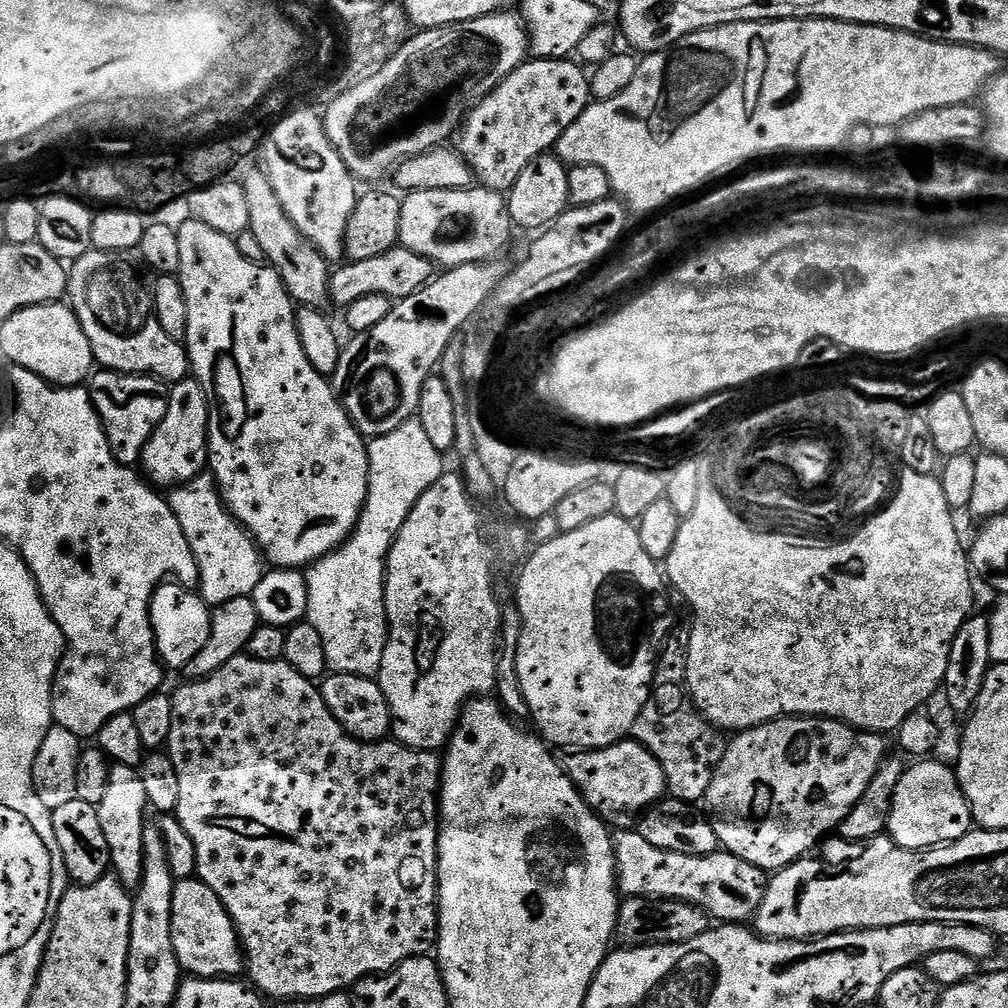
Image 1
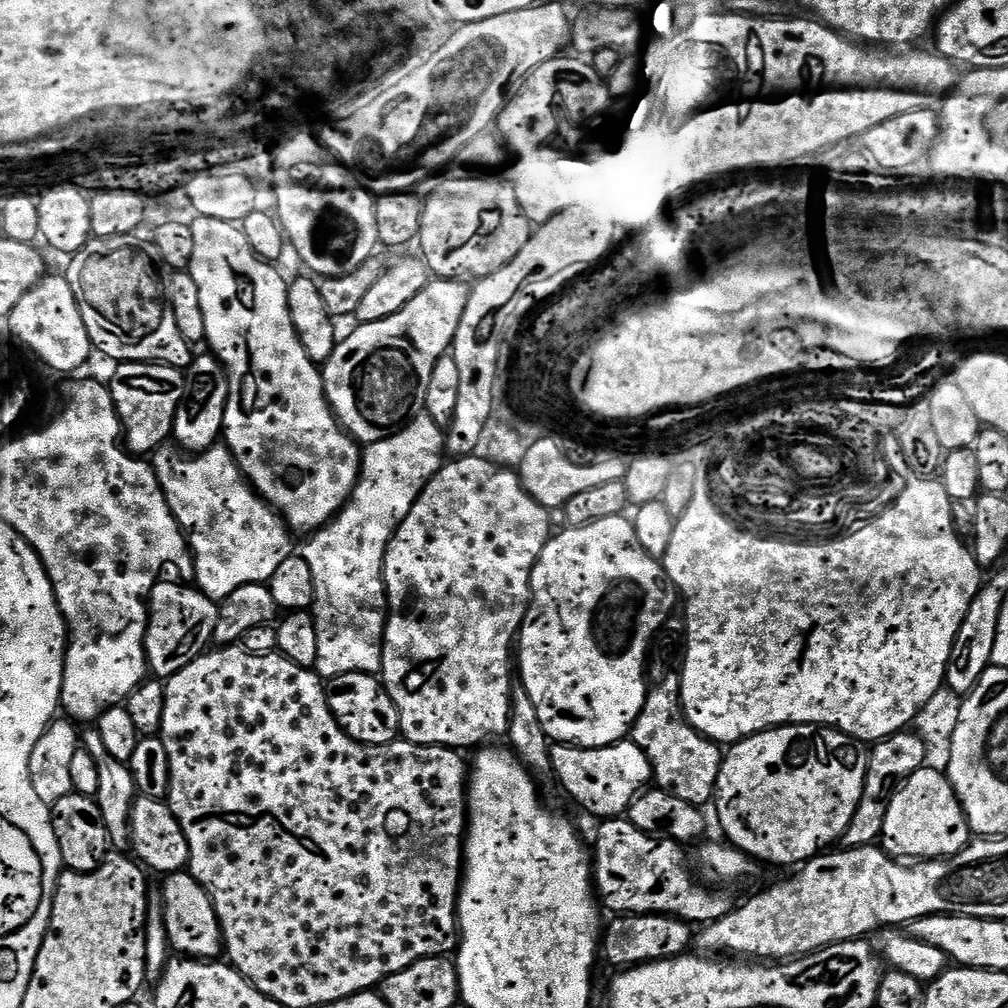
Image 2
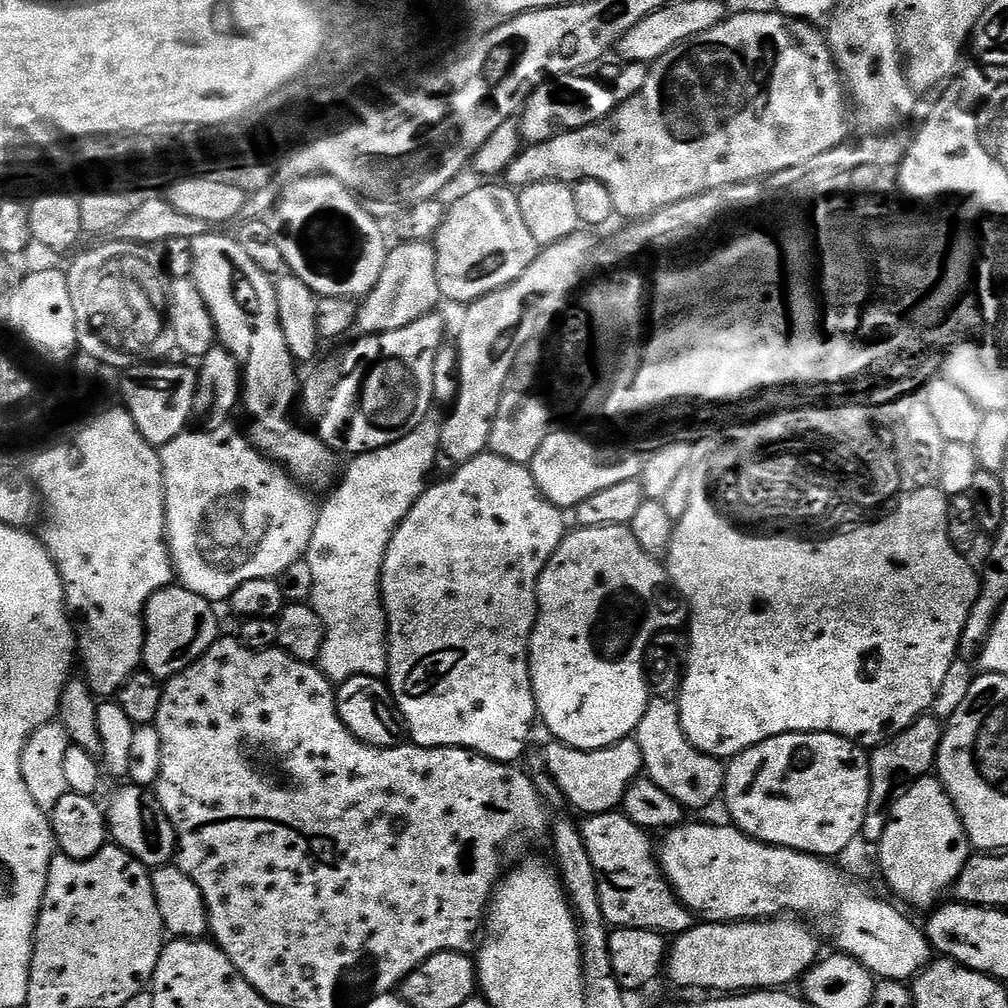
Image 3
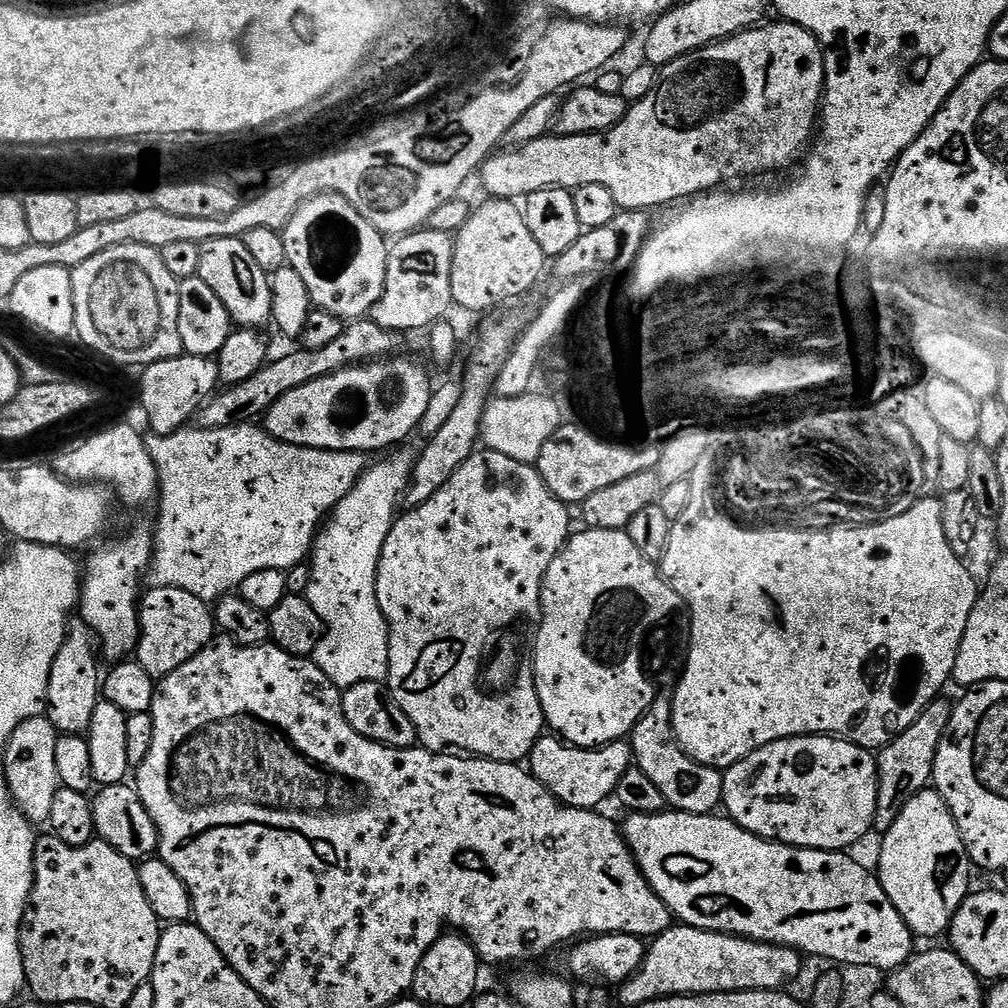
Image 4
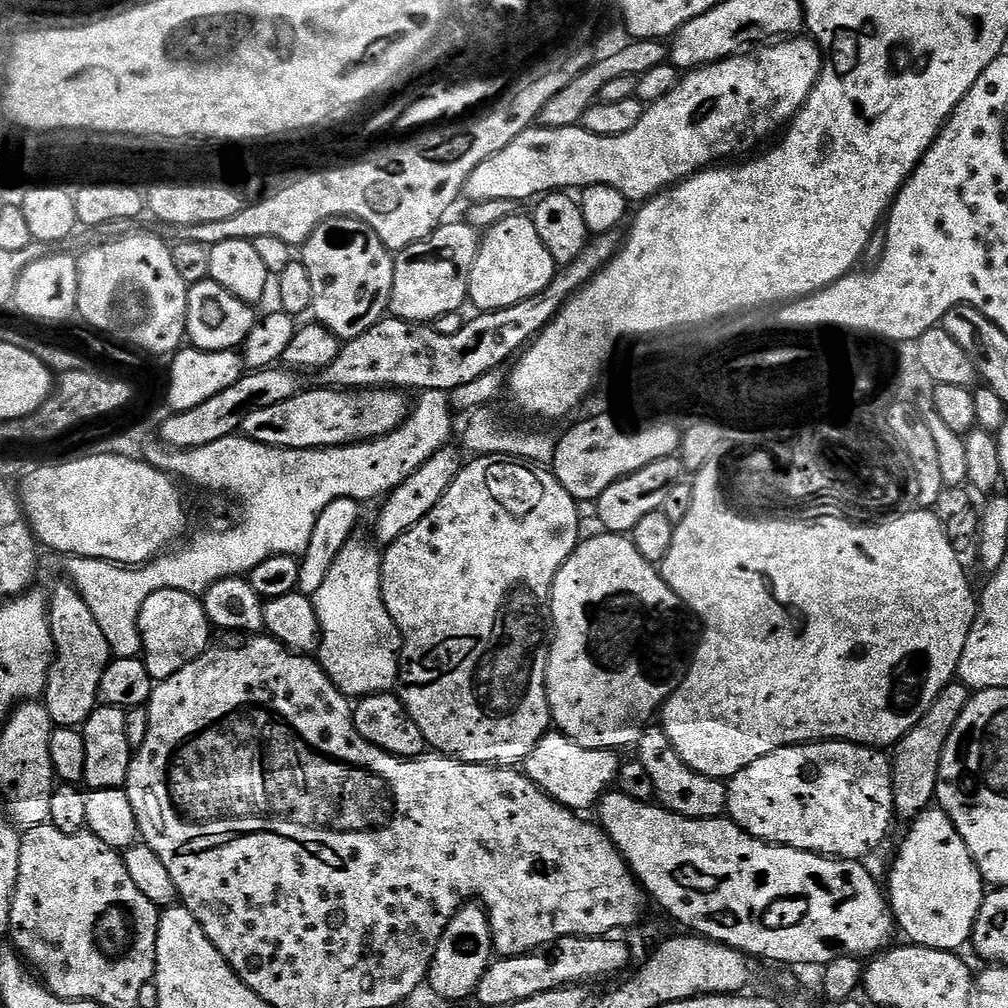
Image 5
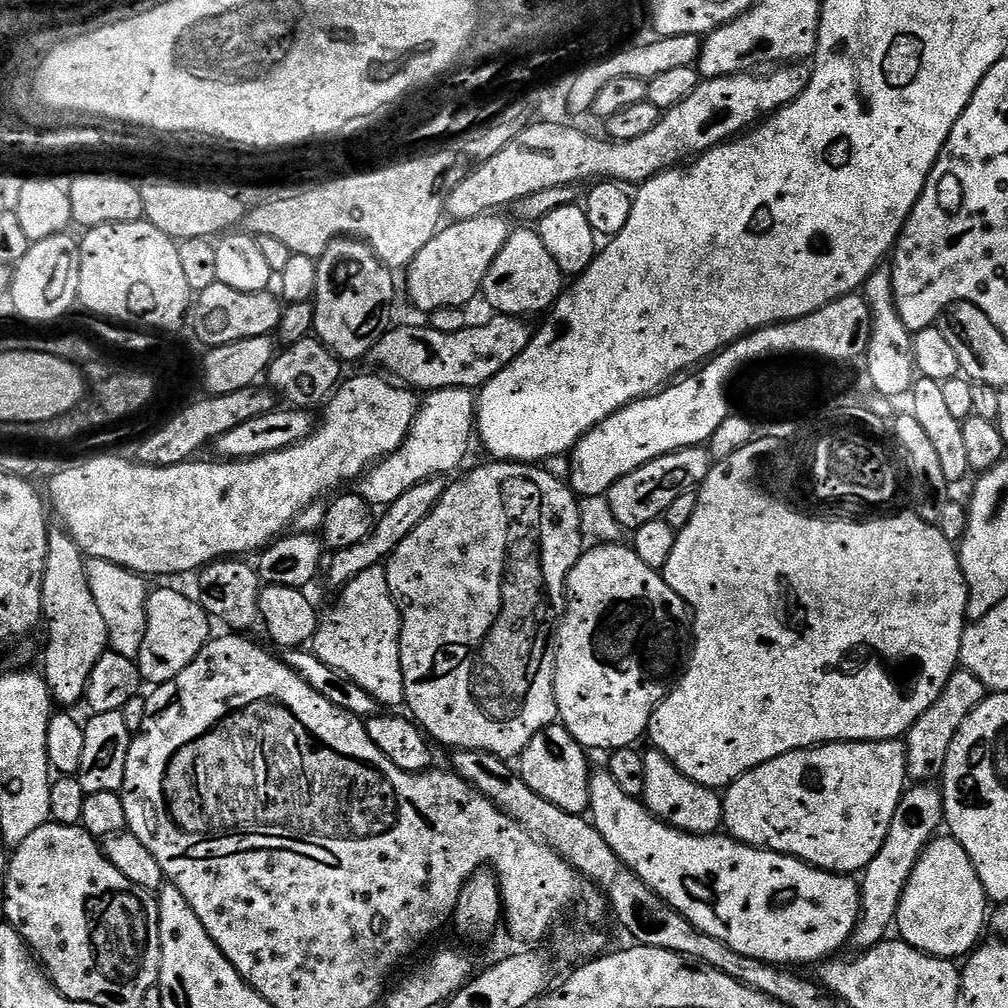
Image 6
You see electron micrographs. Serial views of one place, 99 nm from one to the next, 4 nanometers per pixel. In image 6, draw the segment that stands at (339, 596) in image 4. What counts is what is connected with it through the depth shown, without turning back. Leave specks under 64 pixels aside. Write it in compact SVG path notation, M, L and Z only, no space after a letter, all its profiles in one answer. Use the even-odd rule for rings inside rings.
M377 566L370 570L362 570L362 574L355 576L352 581L344 585L343 588L339 589L338 595L340 596L336 600L336 605L329 610L328 613L323 613L322 623L317 627L315 636L310 641L311 651L315 652L316 657L322 662L326 662L326 666L330 666L334 670L338 670L346 678L350 678L358 686L362 686L362 690L366 690L366 694L370 694L374 697L377 705L386 707L388 710L396 710L404 704L404 679L402 678L402 662L400 661L400 611L398 606L394 602L394 598L388 592L388 574L383 567Z

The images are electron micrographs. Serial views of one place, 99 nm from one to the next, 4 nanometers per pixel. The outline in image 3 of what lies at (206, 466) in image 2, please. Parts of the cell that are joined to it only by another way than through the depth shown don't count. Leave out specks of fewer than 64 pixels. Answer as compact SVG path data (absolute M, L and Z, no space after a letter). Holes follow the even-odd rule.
M227 423L209 427L209 432L185 430L158 448L174 576L179 587L209 602L231 601L234 590L238 590L242 582L275 580L288 566L305 559L318 511L317 501L312 501L297 481L275 460L263 456L241 429L239 432L232 427Z

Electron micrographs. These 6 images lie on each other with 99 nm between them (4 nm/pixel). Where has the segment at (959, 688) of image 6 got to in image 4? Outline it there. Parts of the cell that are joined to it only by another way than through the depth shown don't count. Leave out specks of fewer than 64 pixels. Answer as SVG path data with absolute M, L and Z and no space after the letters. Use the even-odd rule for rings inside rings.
M944 698L933 700L926 710L905 732L898 734L883 748L879 749L876 761L876 777L878 778L878 806L876 807L877 833L883 834L894 826L898 814L902 814L902 806L914 798L914 794L925 791L932 784L932 771L938 754L938 746L950 726L953 705L947 704Z

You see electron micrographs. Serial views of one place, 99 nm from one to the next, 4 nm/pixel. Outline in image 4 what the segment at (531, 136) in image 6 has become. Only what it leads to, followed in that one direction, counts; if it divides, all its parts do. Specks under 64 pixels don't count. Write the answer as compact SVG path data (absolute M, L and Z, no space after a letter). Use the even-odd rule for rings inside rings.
M764 22L755 28L747 28L737 36L719 40L716 44L699 48L690 54L682 54L682 58L674 58L674 62L663 65L658 72L655 90L646 94L646 98L635 101L622 118L622 122L618 122L610 130L585 136L549 134L529 144L522 144L508 150L512 152L497 151L484 161L478 173L478 181L480 180L481 186L488 191L489 197L513 202L523 201L530 194L547 188L575 190L578 186L597 184L598 186L606 186L606 190L610 190L610 194L614 194L617 209L629 212L630 210L657 210L656 208L662 207L663 204L672 204L675 200L684 202L689 198L719 189L721 186L727 185L724 184L727 180L740 180L743 176L756 176L759 172L772 172L775 168L786 167L800 151L803 153L809 147L818 128L818 113L824 94L824 49L820 47L816 37L802 26L787 22L768 23Z

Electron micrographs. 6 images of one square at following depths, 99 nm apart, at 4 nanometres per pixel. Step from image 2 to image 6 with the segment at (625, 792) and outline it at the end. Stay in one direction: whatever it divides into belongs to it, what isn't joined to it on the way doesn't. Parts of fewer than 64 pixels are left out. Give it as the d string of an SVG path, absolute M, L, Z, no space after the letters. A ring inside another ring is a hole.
M557 722L530 738L526 750L518 757L518 775L526 782L526 786L530 786L530 790L534 790L534 794L546 798L546 802L554 802L558 810L583 816L588 812L590 802L588 756L585 748L569 734L563 724Z

